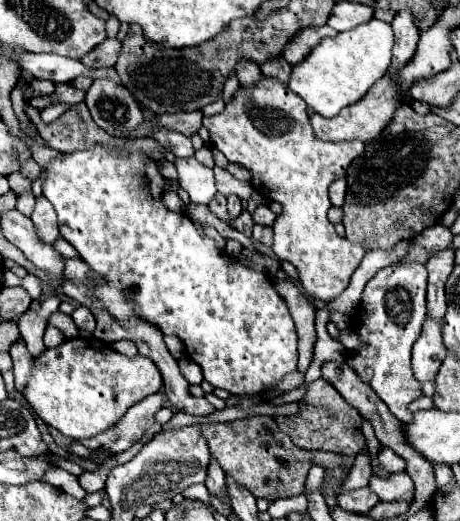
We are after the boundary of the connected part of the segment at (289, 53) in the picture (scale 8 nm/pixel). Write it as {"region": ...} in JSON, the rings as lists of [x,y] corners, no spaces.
{"region":[[[317,26],[317,28],[303,28],[285,48],[283,58],[295,66],[301,60],[305,60],[309,56],[309,52],[327,36],[337,36],[337,30],[329,28],[329,26]]]}

